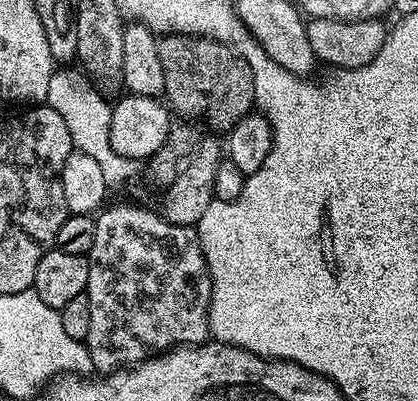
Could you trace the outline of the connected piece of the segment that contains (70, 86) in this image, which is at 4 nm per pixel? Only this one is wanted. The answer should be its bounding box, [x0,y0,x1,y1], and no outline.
[46,66,141,187]

